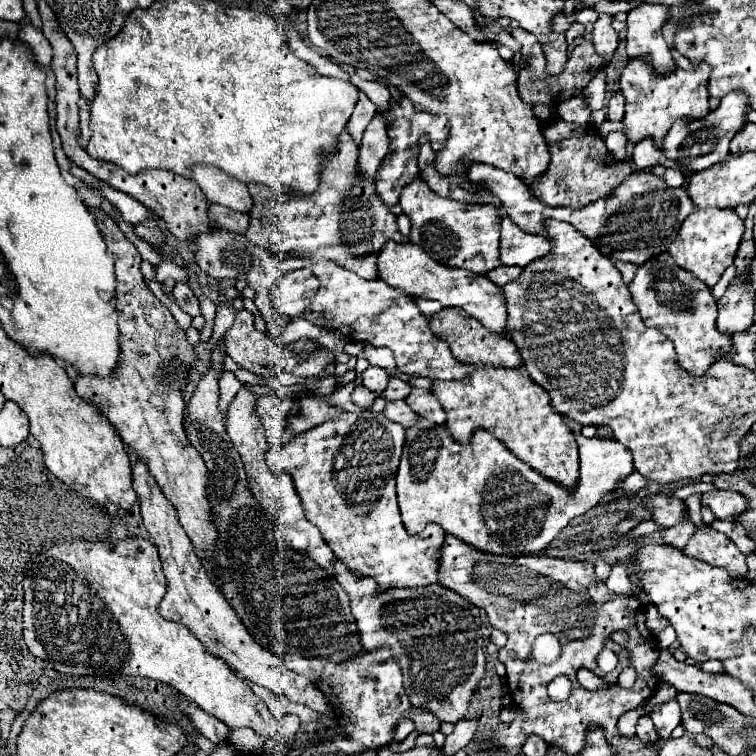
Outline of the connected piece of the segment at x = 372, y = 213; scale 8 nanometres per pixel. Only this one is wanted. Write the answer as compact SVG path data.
M347 129L339 137L339 153L327 157L321 173L321 189L309 197L275 195L267 185L249 185L253 209L245 237L273 253L291 257L309 257L311 261L335 261L343 265L347 259L377 255L387 241L401 241L397 217L375 195L375 181L355 175L359 147L353 143Z

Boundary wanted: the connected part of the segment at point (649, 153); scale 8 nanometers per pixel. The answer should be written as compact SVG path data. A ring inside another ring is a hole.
M643 139L641 143L635 145L635 149L633 149L633 161L635 161L637 169L641 169L641 171L649 171L655 165L677 167L677 163L667 161L665 153L661 153L661 149L657 149L651 139Z

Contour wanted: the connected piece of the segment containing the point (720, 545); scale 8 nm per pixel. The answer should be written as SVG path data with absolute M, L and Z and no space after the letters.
M699 527L695 535L691 535L687 547L683 549L687 557L705 561L713 567L725 567L731 577L745 579L747 563L745 555L735 547L731 539L711 527Z

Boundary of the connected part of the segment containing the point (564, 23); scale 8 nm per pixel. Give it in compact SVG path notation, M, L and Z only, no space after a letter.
M561 13L551 21L551 28L557 33L565 33L574 22L576 22L574 13L570 16Z

